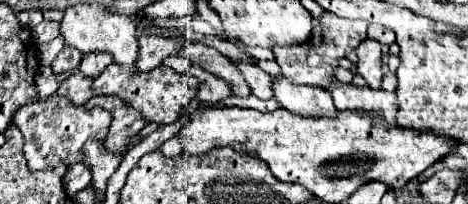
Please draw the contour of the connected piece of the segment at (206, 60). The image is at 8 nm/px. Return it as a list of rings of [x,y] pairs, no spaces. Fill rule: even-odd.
[[[190,31],[182,33],[182,37],[186,37],[188,43],[186,43],[184,49],[178,51],[178,53],[180,53],[182,57],[186,57],[194,67],[202,67],[202,69],[206,69],[208,73],[212,73],[212,75],[216,75],[216,77],[224,77],[226,81],[232,81],[232,87],[234,87],[232,95],[234,95],[234,97],[248,97],[248,95],[252,95],[252,93],[250,93],[250,87],[246,85],[246,81],[244,81],[242,73],[238,71],[238,67],[232,65],[232,61],[226,59],[226,57],[224,57],[220,51],[216,51],[214,47],[206,47],[206,45],[198,43],[192,35],[194,35],[194,33],[190,33]]]

